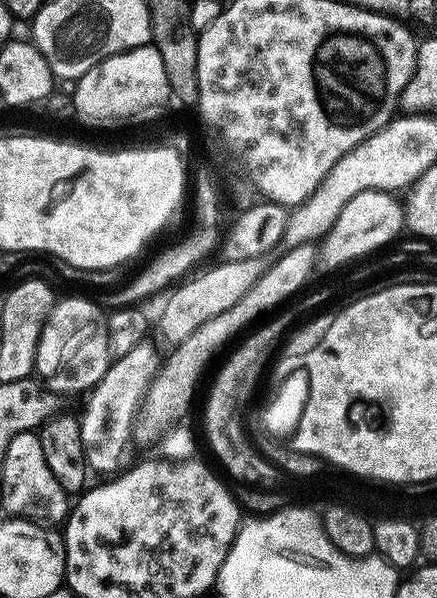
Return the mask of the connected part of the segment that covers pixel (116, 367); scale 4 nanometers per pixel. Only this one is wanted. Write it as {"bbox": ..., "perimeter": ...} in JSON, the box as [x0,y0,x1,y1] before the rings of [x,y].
{"bbox":[81,343,161,470],"perimeter":[[[150,343],[134,345],[128,353],[112,360],[105,376],[90,390],[91,398],[87,401],[87,410],[81,416],[81,435],[87,446],[87,463],[92,470],[111,469],[118,463],[123,448],[132,440],[131,431],[126,425],[125,415],[140,408],[143,394],[151,383],[161,364],[161,357],[155,354]]]}

